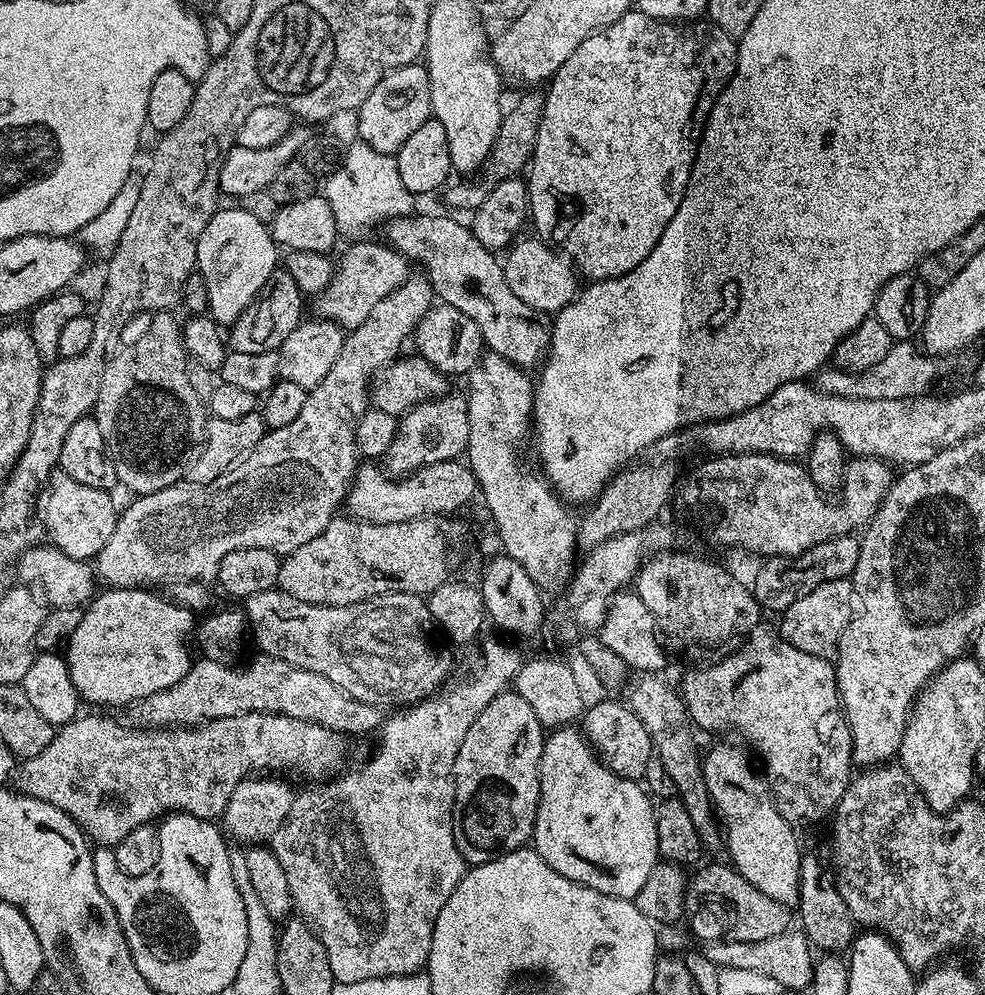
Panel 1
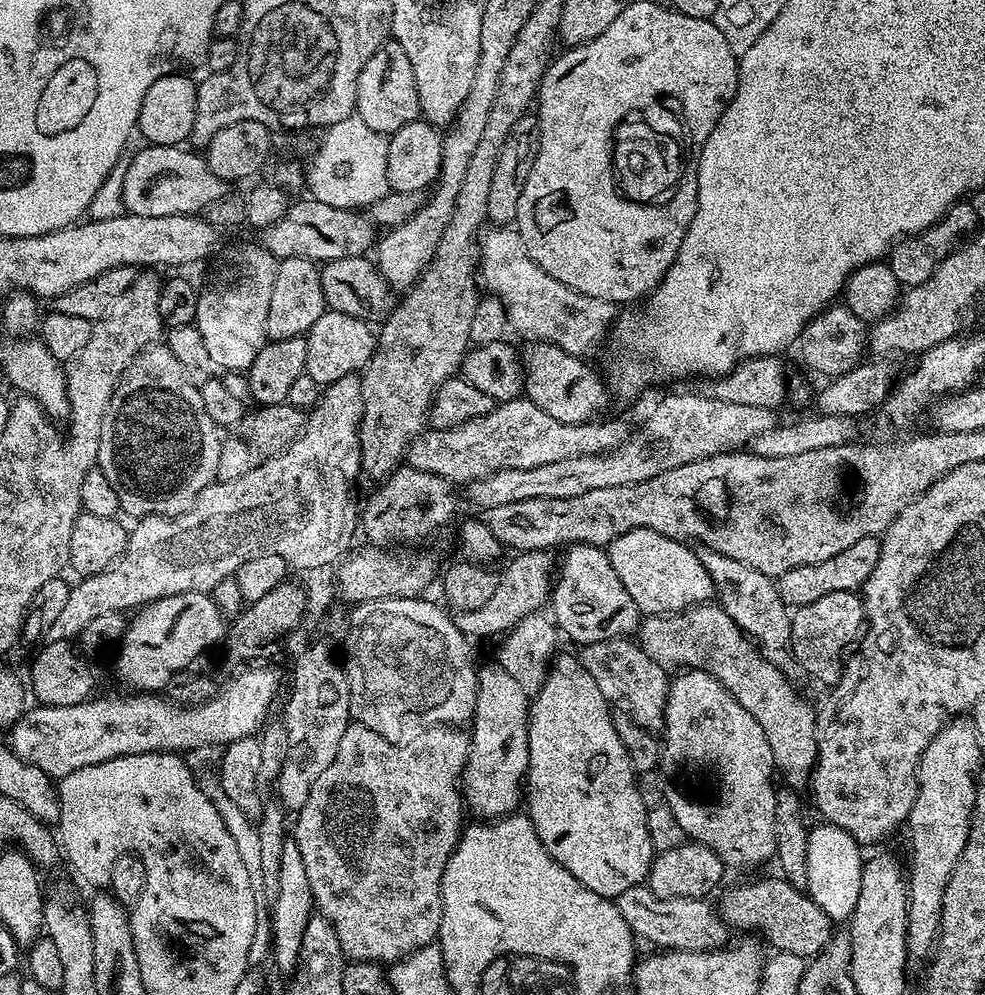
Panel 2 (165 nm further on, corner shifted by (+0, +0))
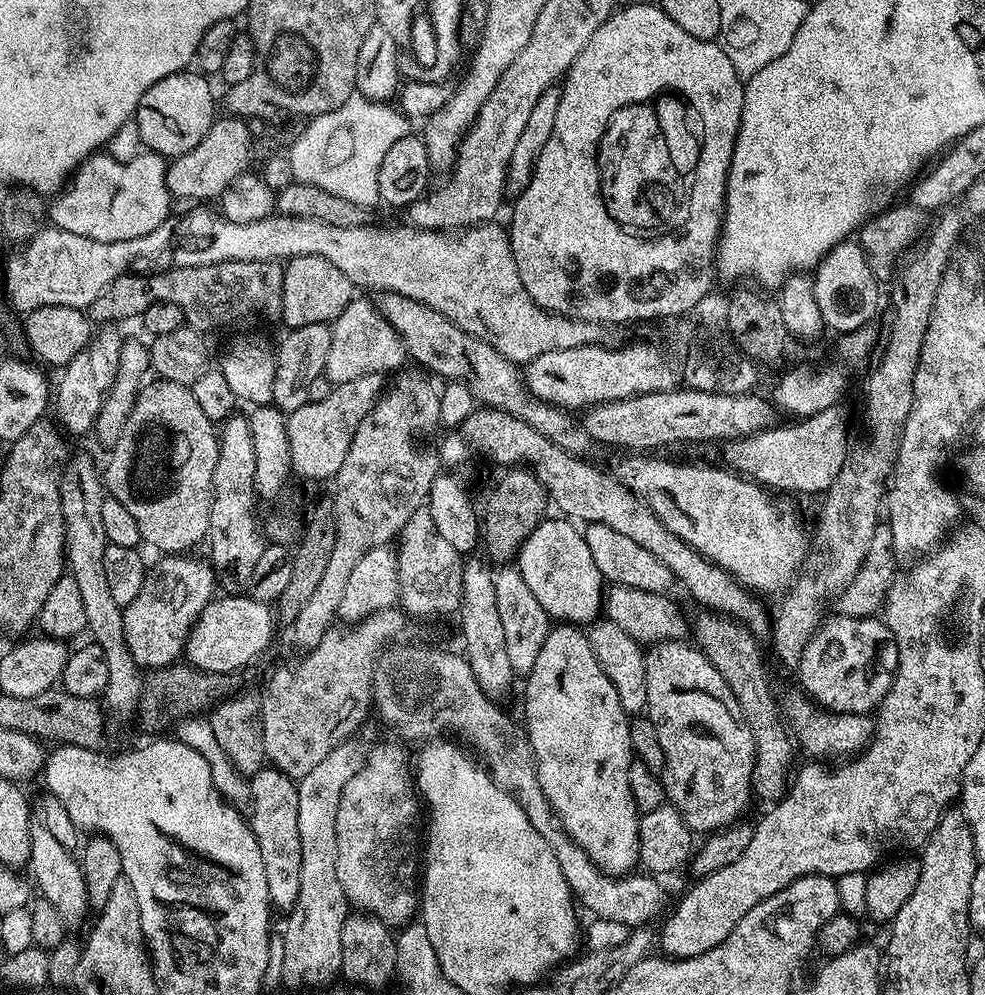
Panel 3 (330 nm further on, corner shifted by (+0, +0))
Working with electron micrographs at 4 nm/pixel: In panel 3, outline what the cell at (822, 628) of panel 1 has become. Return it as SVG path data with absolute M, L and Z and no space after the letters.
M829 615L808 639L800 655L798 671L805 693L819 707L846 714L875 713L892 685L898 666L898 646L883 619Z

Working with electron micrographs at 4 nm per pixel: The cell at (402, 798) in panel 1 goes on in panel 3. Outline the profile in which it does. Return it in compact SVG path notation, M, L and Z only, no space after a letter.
M398 745L369 747L362 770L358 770L342 790L336 834L338 882L342 882L349 905L376 916L383 924L407 925L417 915L420 902L418 865L422 860L422 812L410 779L410 756Z

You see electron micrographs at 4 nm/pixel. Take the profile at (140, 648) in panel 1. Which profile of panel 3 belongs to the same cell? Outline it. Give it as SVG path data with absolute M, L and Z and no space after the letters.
M224 594L214 598L202 610L202 614L196 619L192 632L188 635L188 641L184 647L184 656L191 667L201 672L240 672L251 662L255 656L260 656L268 648L272 640L272 631L276 624L272 621L273 609L269 605L252 599L247 594Z

